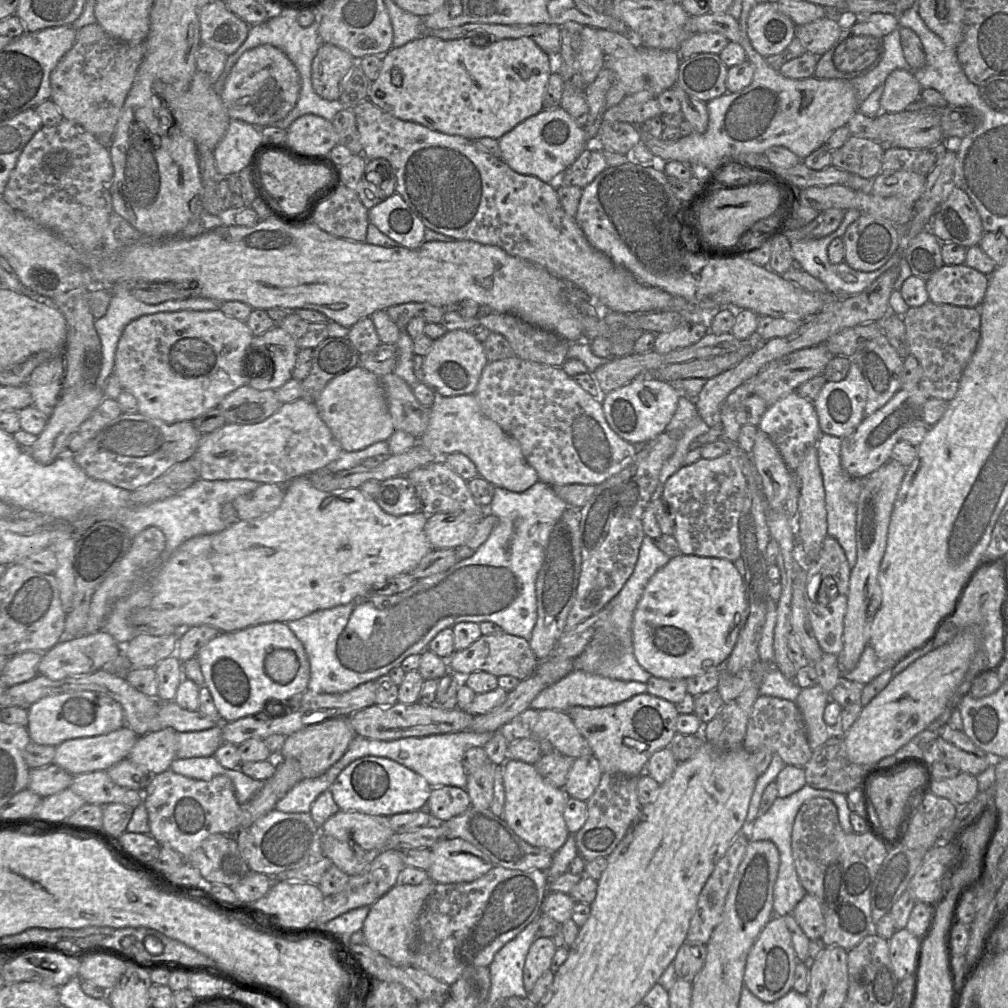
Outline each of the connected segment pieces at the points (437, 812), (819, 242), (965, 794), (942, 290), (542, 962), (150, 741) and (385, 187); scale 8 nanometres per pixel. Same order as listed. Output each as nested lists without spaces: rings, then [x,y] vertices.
[[[455,786],[432,788],[426,804],[433,822],[444,822],[464,813],[471,806],[466,789]]]
[[[856,209],[846,210],[842,222],[833,233],[818,239],[790,241],[793,258],[801,264],[804,271],[822,281],[826,285],[827,289],[837,297],[848,297],[861,293],[867,287],[869,287],[881,274],[886,272],[892,266],[899,267],[899,276],[894,283],[893,289],[901,291],[904,281],[912,275],[912,271],[906,258],[901,256],[901,253],[898,252],[898,249],[883,266],[869,272],[855,270],[851,268],[845,261],[838,264],[833,264],[830,262],[828,258],[828,247],[830,243],[834,239],[842,237],[848,226],[856,221],[860,215],[861,213]]]
[[[965,772],[948,779],[935,779],[933,775],[929,787],[936,796],[950,800],[957,807],[967,805],[979,792],[976,776]]]
[[[965,263],[943,265],[926,280],[930,301],[977,308],[982,303],[989,276]]]
[[[536,938],[526,955],[523,967],[523,984],[525,991],[529,993],[538,978],[549,970],[556,946],[551,938]]]
[[[164,728],[139,736],[132,747],[128,759],[145,768],[151,775],[163,773],[170,769],[176,759],[177,732]]]
[[[376,158],[366,160],[356,193],[363,205],[371,209],[395,193],[395,186],[396,177],[389,161]]]

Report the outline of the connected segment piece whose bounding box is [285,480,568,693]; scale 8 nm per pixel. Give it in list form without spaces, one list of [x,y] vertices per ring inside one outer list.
[[[537,481],[529,489],[523,492],[513,492],[501,487],[494,488],[493,499],[488,506],[488,513],[498,517],[499,522],[491,531],[487,540],[468,558],[459,560],[455,565],[446,571],[433,574],[429,577],[417,579],[415,584],[401,593],[393,595],[377,595],[356,597],[347,604],[339,605],[329,609],[317,610],[298,620],[285,622],[289,629],[302,642],[308,655],[310,663],[310,679],[307,690],[315,693],[342,693],[355,688],[356,686],[376,680],[382,675],[387,674],[393,667],[399,666],[409,655],[421,654],[427,649],[430,641],[443,629],[453,627],[460,622],[493,622],[498,624],[503,632],[526,639],[528,642],[532,636],[532,630],[537,622],[537,599],[536,599],[536,580],[540,572],[544,559],[546,548],[552,529],[562,516],[568,504],[556,495],[551,485]]]

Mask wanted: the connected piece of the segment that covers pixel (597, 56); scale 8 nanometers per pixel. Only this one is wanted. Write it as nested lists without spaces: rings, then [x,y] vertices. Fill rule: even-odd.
[[[584,26],[582,31],[582,49],[580,53],[581,75],[590,85],[604,68],[605,54],[597,41],[597,29]]]

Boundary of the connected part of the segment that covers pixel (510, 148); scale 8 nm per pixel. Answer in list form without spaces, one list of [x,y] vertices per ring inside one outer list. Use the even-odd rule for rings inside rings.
[[[560,106],[543,109],[499,140],[500,158],[515,172],[534,176],[545,183],[573,164],[580,154],[589,147],[589,141],[583,128]]]

